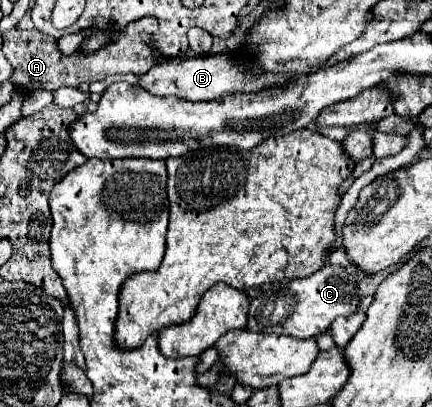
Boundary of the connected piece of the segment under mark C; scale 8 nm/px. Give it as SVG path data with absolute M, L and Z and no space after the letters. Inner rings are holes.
M325 264L315 274L293 280L287 290L281 288L277 294L261 294L259 298L253 298L247 312L247 328L253 332L287 334L301 340L315 338L325 332L337 316L357 312L359 300L357 280L343 266Z

